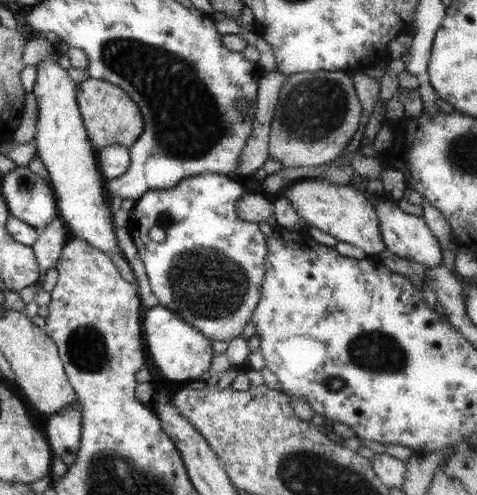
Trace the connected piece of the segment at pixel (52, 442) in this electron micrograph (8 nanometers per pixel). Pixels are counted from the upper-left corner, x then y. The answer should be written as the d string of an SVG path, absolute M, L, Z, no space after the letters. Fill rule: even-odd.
M78 404L47 416L44 435L52 456L61 459L67 466L71 466L77 458L81 444L81 420L82 414Z

